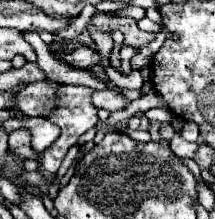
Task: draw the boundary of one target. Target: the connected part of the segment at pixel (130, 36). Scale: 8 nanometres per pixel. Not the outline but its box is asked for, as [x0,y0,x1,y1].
[122,19,154,47]

